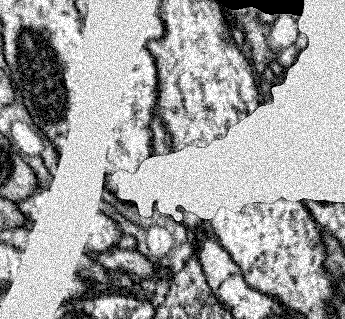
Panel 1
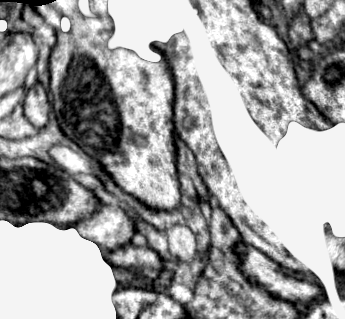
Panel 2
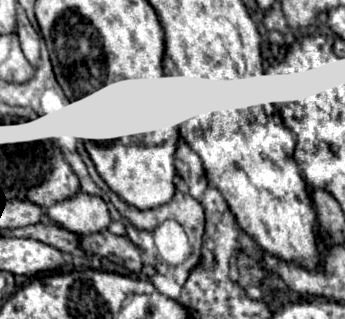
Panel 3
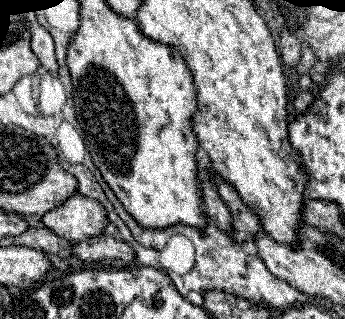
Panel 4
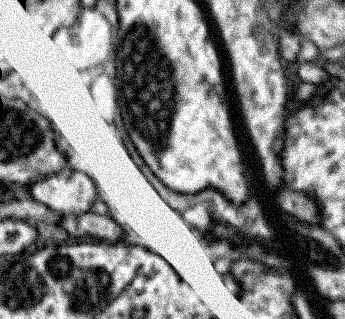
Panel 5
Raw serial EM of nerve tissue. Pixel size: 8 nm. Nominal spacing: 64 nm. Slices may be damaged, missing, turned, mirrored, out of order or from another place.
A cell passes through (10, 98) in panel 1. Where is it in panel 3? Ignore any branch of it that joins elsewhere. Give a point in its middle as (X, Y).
(31, 42)

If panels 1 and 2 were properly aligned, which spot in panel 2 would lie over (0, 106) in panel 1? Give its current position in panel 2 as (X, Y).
(40, 135)

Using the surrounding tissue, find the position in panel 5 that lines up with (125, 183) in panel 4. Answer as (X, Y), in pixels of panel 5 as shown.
(153, 140)

